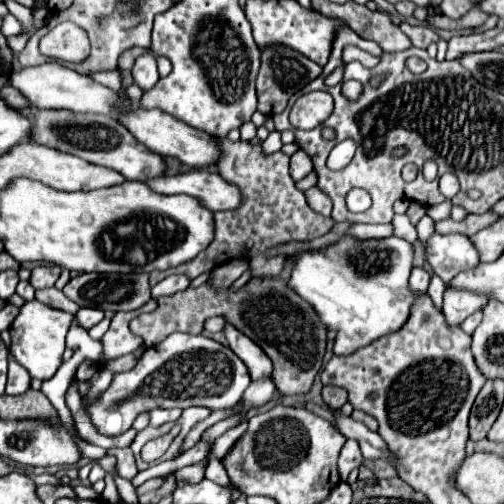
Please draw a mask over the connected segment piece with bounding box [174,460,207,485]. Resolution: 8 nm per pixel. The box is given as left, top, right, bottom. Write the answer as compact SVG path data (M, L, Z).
M202 460L198 464L190 464L190 466L184 466L180 470L174 472L176 480L188 480L191 485L201 482L205 477L206 461Z

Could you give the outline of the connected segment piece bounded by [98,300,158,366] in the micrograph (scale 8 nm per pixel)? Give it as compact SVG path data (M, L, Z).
M150 300L148 304L144 304L142 308L138 308L138 312L118 312L110 324L110 330L100 338L102 344L102 358L100 358L100 366L104 366L106 362L120 358L124 354L134 352L136 348L140 348L144 344L144 340L136 334L132 334L130 330L130 320L144 314L144 312L152 312L156 310L158 304L156 300Z

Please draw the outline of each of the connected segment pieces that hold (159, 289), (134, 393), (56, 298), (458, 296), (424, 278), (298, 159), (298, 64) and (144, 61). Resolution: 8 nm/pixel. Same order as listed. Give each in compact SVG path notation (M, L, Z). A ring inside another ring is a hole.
M180 274L180 276L168 276L168 278L164 278L162 282L158 282L158 284L152 288L152 296L154 296L154 298L172 296L172 294L176 294L176 292L180 292L180 290L186 290L186 288L190 286L190 282L192 282L192 280L188 280L184 274Z
M172 334L158 346L146 348L138 364L128 370L114 374L108 390L96 400L88 398L90 384L86 380L77 380L78 392L82 404L90 416L92 426L98 434L120 436L130 430L134 420L154 408L188 408L188 406L206 406L206 408L230 408L234 406L244 390L250 384L250 374L244 362L220 342L206 338L202 334Z
M46 288L46 290L36 290L36 300L46 304L46 306L52 306L52 308L58 308L58 310L66 310L70 314L76 314L78 312L78 304L74 304L70 298L64 296L62 290L58 288Z
M446 288L444 292L444 316L448 320L448 324L456 326L462 320L466 320L466 316L474 314L476 310L482 310L488 302L492 300L490 294L484 292L472 292L472 290L460 290L460 288Z
M414 268L412 274L410 274L408 290L410 290L414 296L418 296L418 294L426 294L428 284L430 284L430 274L428 274L424 268Z
M298 150L292 158L290 158L290 176L294 180L302 180L304 176L308 176L312 172L312 160L304 150Z
M270 44L262 50L260 56L260 72L256 78L256 94L258 94L258 112L262 114L278 114L286 108L288 98L302 90L310 80L314 80L316 76L322 74L322 68L318 64L314 64L312 60L308 60L306 56L302 56L300 52L284 46L284 44Z
M146 52L146 54L138 56L134 62L134 68L132 68L132 74L134 74L134 82L142 90L150 90L158 82L158 70L156 70L154 54Z

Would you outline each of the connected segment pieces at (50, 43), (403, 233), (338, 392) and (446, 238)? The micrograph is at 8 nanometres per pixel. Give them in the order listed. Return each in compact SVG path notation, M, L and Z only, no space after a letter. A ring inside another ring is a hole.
M62 22L42 38L40 52L68 62L82 62L90 54L88 34L74 22Z
M395 214L394 220L392 220L392 226L394 226L394 236L398 238L406 238L410 244L414 244L418 240L418 234L416 234L416 228L410 224L407 215Z
M324 386L324 394L322 394L324 402L330 404L332 408L340 408L348 398L346 398L346 390L338 388L338 386Z
M432 234L426 242L422 242L422 246L424 260L444 284L448 284L462 270L478 264L478 252L464 234Z

